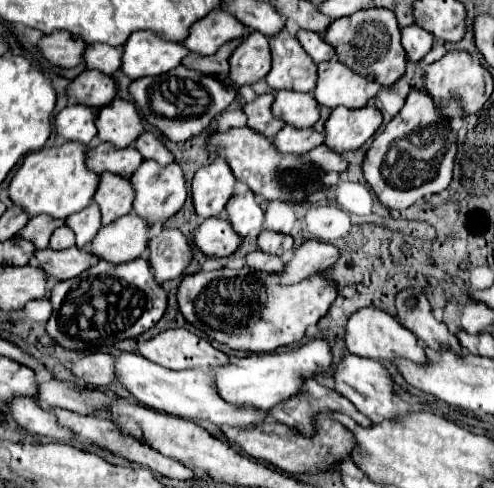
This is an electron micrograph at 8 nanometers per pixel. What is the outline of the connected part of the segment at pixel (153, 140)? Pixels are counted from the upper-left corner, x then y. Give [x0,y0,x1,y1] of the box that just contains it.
[135,133,173,165]

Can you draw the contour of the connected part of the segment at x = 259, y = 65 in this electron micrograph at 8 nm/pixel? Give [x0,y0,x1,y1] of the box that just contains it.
[229,33,271,87]

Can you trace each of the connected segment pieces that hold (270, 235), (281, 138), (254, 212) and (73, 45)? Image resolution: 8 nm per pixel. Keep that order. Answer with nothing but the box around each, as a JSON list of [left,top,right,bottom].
[[257,231,293,257],[273,125,323,153],[225,191,265,237],[39,31,85,67]]

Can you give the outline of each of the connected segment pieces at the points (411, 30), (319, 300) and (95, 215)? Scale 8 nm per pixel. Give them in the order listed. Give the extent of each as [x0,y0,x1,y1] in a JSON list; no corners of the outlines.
[[401,25,433,63],[177,267,335,353],[65,203,101,249]]

